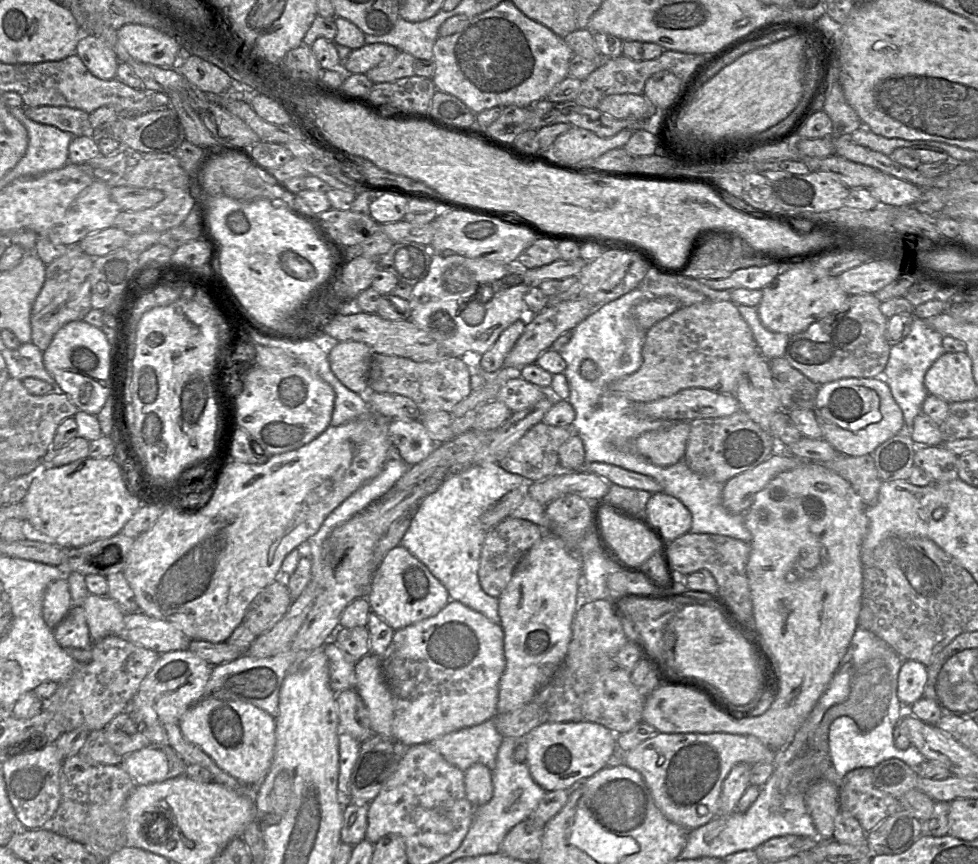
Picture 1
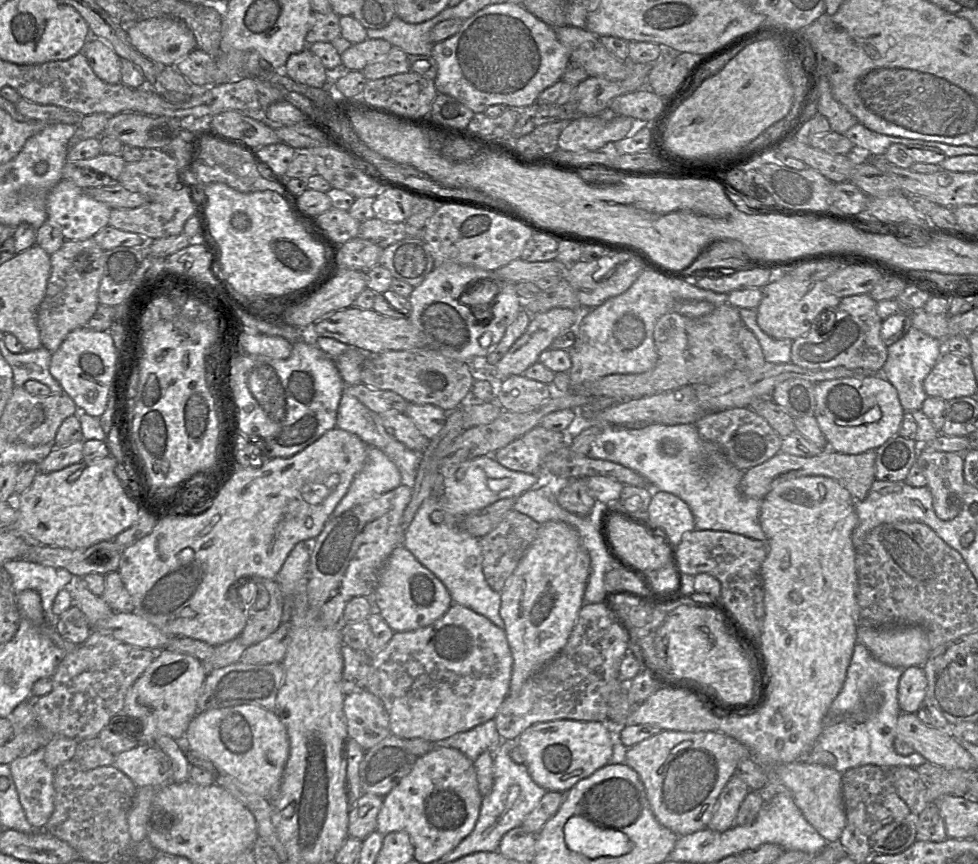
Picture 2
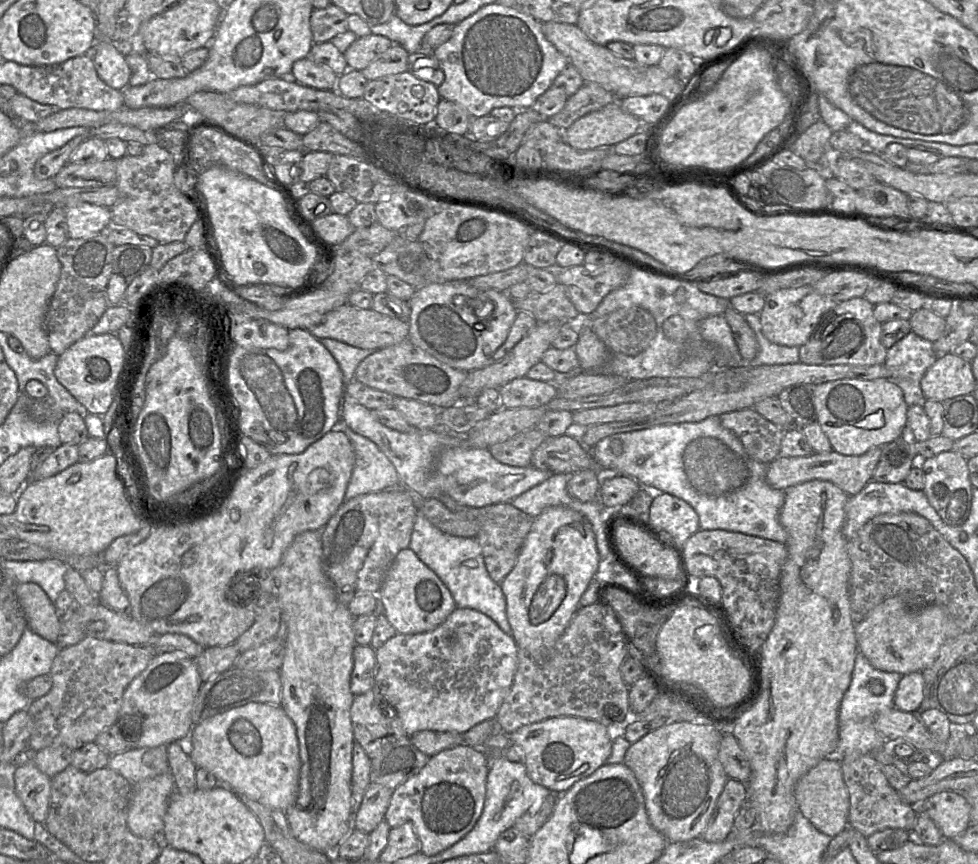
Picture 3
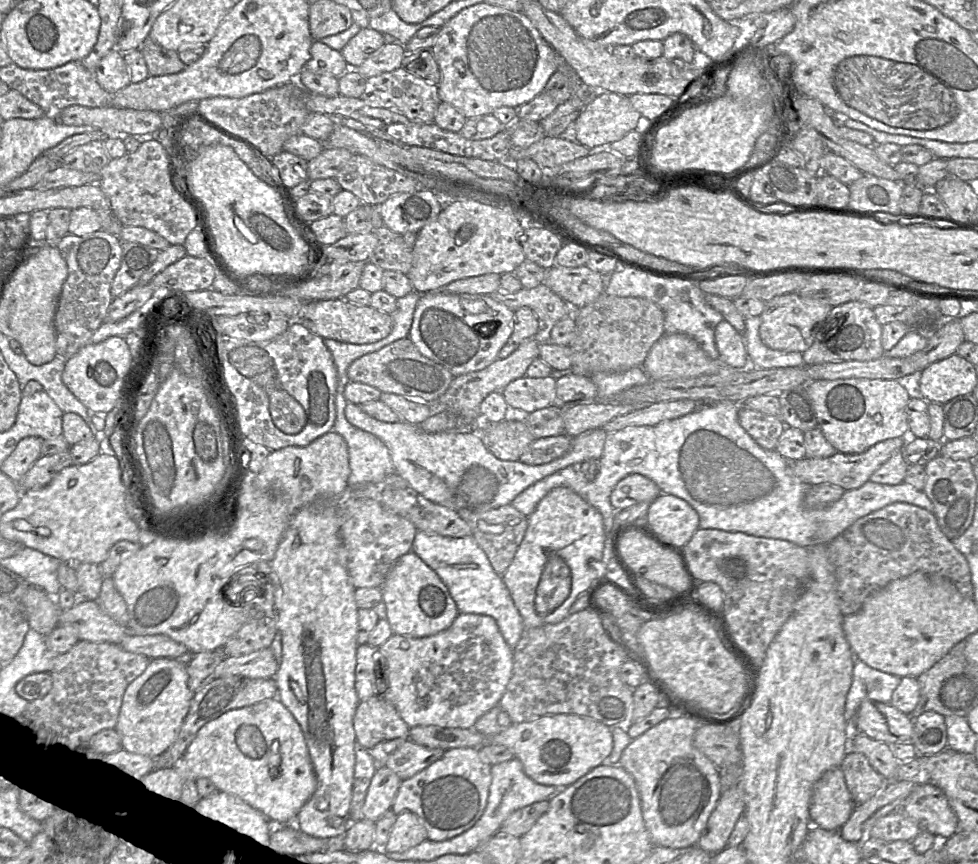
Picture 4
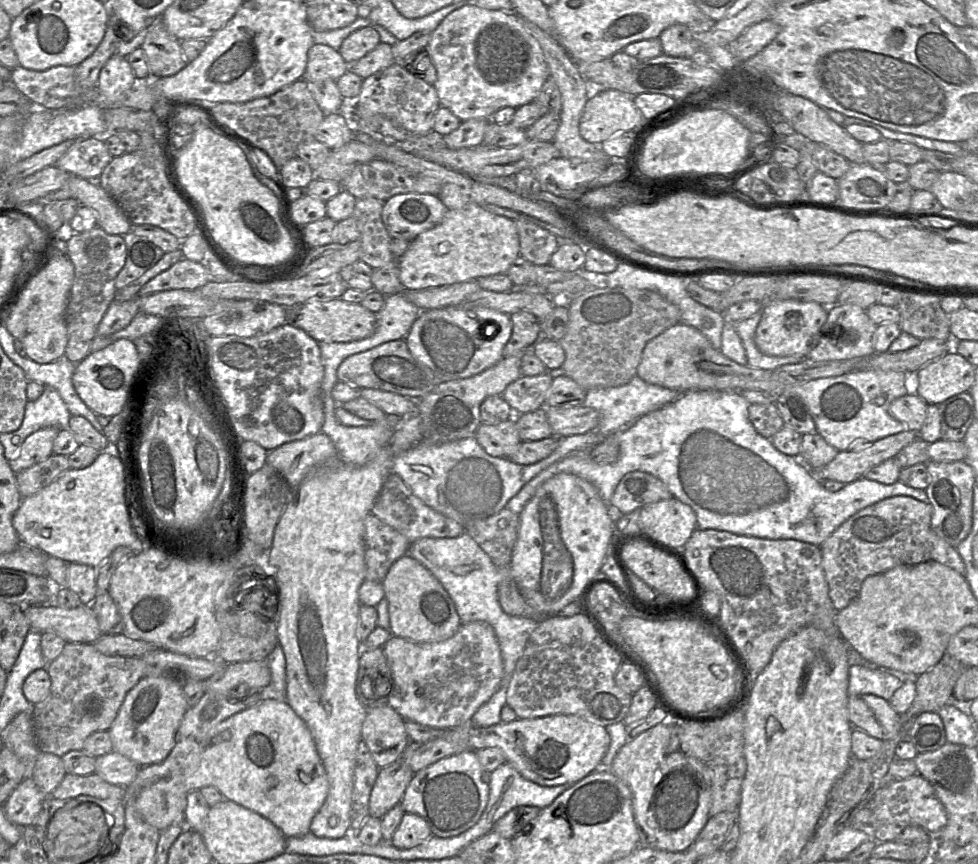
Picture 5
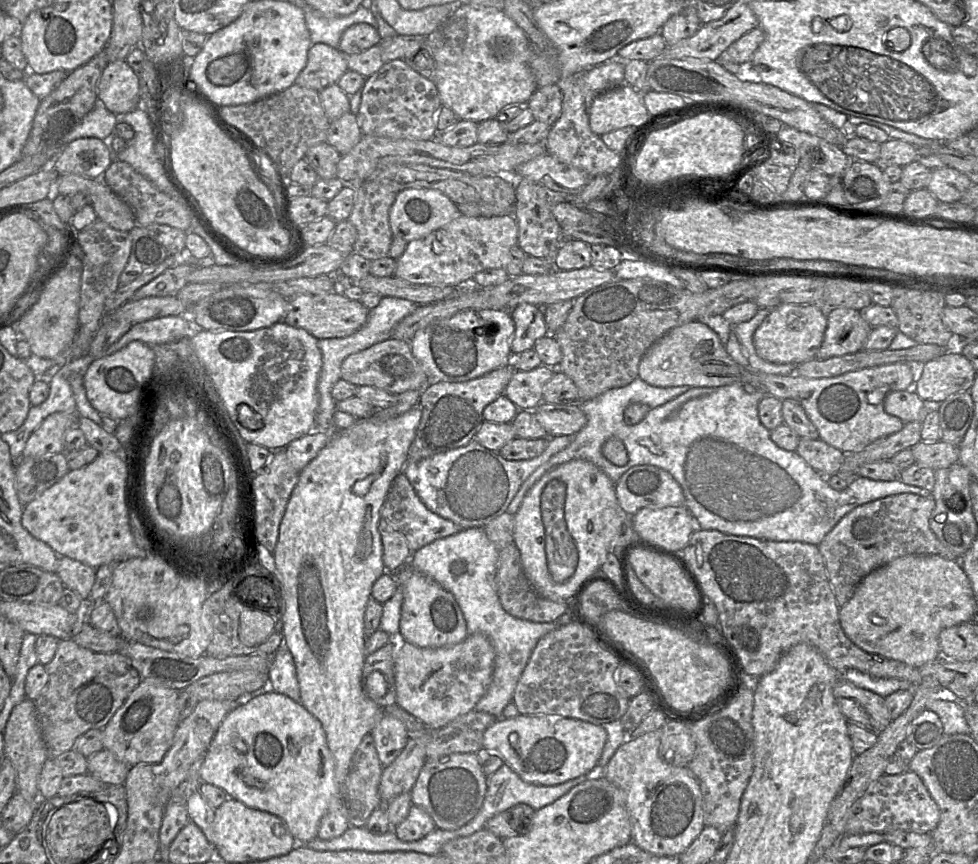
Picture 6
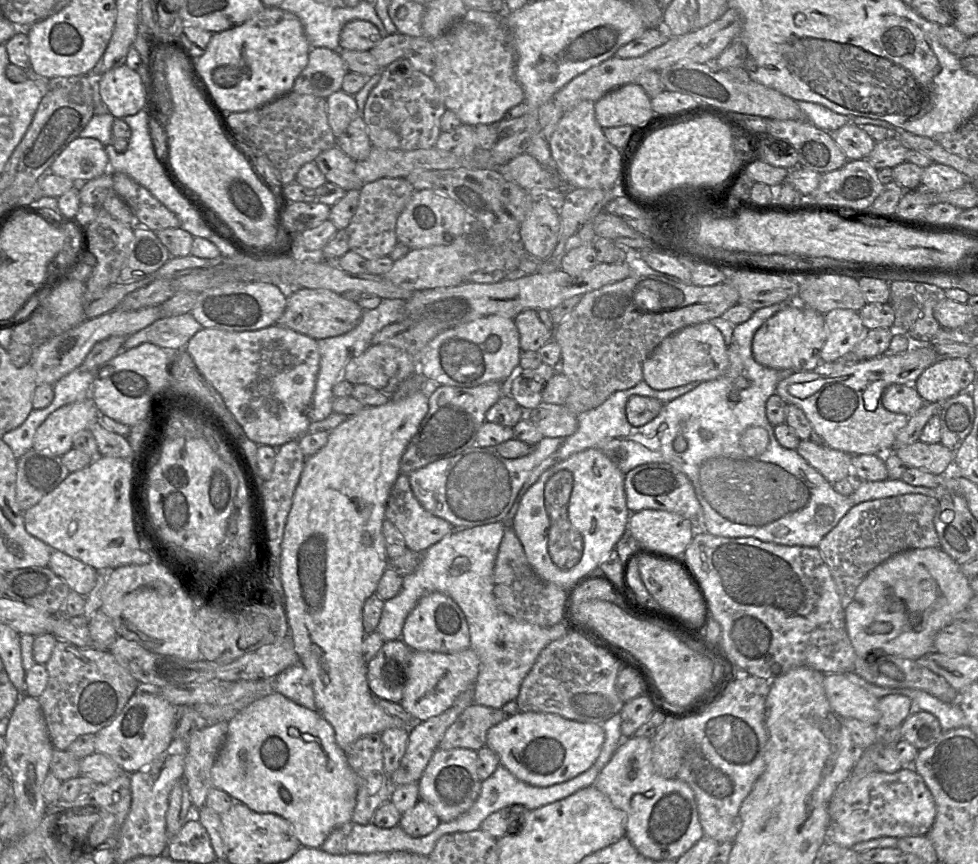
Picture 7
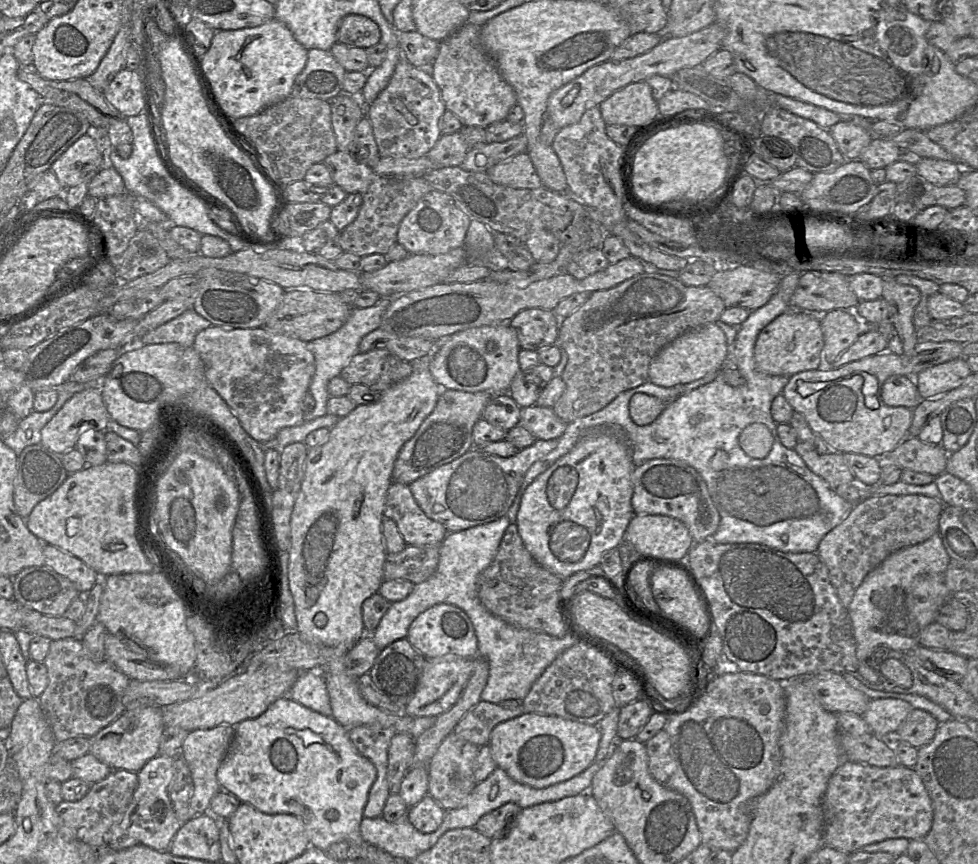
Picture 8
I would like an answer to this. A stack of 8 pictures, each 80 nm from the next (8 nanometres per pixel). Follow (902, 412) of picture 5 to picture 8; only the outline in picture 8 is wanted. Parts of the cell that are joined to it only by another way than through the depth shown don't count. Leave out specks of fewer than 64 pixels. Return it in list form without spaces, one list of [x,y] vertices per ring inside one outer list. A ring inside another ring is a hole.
[[[890,376],[882,385],[881,398],[887,406],[914,409],[922,401],[914,377]]]

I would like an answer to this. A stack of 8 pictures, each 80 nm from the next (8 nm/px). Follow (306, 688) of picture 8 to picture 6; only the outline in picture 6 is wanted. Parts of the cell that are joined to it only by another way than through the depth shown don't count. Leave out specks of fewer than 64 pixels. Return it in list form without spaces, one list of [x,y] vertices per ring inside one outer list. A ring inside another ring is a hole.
[[[281,645],[271,656],[269,688],[300,703],[295,663],[292,654],[285,645]]]

